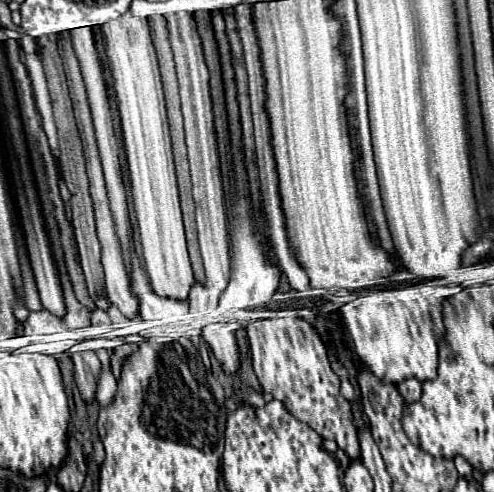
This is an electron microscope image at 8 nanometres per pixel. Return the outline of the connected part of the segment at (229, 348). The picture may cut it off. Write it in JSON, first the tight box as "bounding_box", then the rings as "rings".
{"bounding_box":[202,323,240,375],"rings":[[[214,323],[204,327],[202,331],[202,337],[210,345],[214,357],[220,361],[226,375],[234,375],[240,369],[236,329],[238,323]]]}

